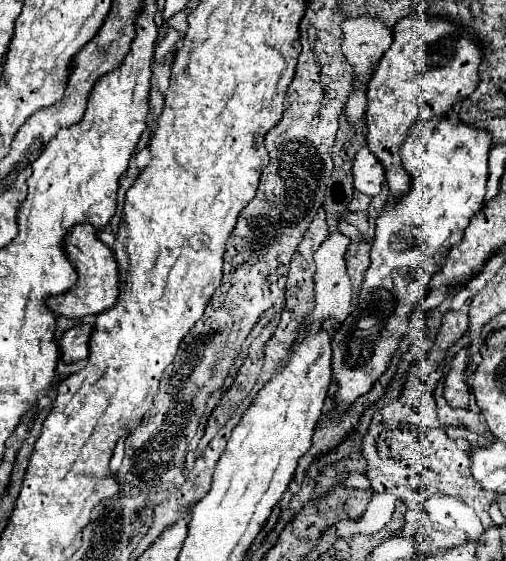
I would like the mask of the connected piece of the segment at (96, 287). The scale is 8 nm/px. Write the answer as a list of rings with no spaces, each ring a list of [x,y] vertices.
[[[91,224],[75,226],[69,232],[69,236],[65,238],[65,250],[67,250],[67,256],[79,274],[77,288],[73,288],[71,292],[65,292],[63,296],[49,298],[47,300],[49,308],[53,308],[55,314],[61,314],[67,318],[77,318],[77,320],[81,320],[89,314],[97,316],[103,310],[109,310],[119,296],[119,268],[117,268],[113,250],[109,250],[109,246],[105,246],[97,238],[97,228]]]

